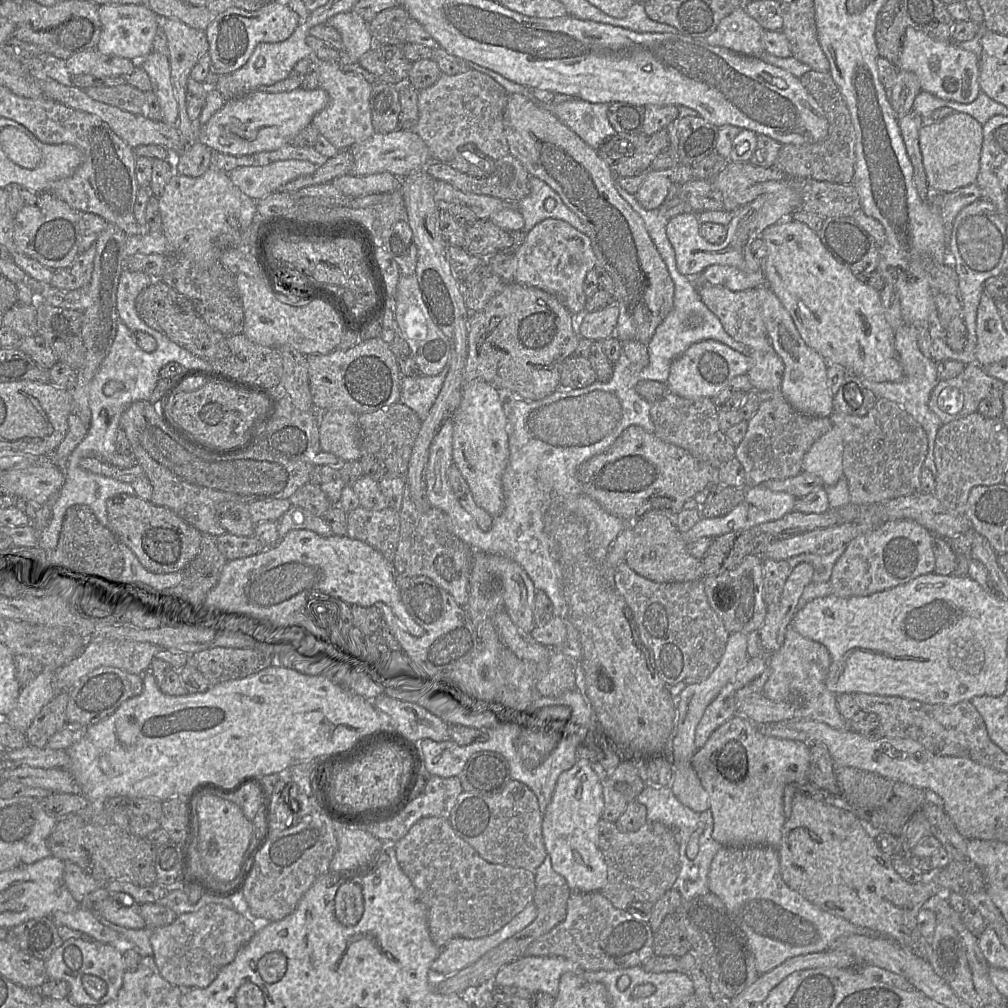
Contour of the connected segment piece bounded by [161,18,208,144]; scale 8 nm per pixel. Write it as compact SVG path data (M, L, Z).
M161 19L161 27L167 38L171 82L178 103L179 118L177 129L186 143L189 144L195 140L195 124L191 122L186 111L187 80L198 60L208 53L208 41L205 30L190 27L178 19Z

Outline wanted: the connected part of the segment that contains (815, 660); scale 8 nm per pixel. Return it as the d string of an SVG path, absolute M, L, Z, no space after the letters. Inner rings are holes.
M789 625L784 643L775 653L767 653L757 631L747 634L747 652L750 658L768 659L770 671L763 689L763 694L768 699L788 704L795 710L795 717L821 721L838 730L850 729L849 722L838 710L837 694L831 692L825 684L831 656L824 645L803 637Z

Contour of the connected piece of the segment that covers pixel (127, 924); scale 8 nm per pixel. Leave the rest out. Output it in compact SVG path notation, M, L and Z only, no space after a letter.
M127 893L109 896L105 900L105 910L99 910L106 920L116 925L129 929L143 929L146 927L145 921L140 914L140 905L133 903L130 906L119 904L119 900L125 904L133 903L134 899Z

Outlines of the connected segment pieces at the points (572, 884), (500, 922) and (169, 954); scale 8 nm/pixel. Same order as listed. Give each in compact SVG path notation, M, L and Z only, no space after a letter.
M584 761L560 774L556 787L542 819L542 837L553 870L565 878L572 892L599 892L607 882L607 866L597 846L597 825L604 807L601 778L594 766Z
M448 819L419 820L394 849L401 869L427 907L429 933L440 949L455 937L476 939L496 933L533 902L535 873L487 862L455 833Z
M209 903L197 911L177 916L169 925L152 929L153 958L161 976L171 984L182 989L206 988L254 936L258 925L249 915L221 904Z

